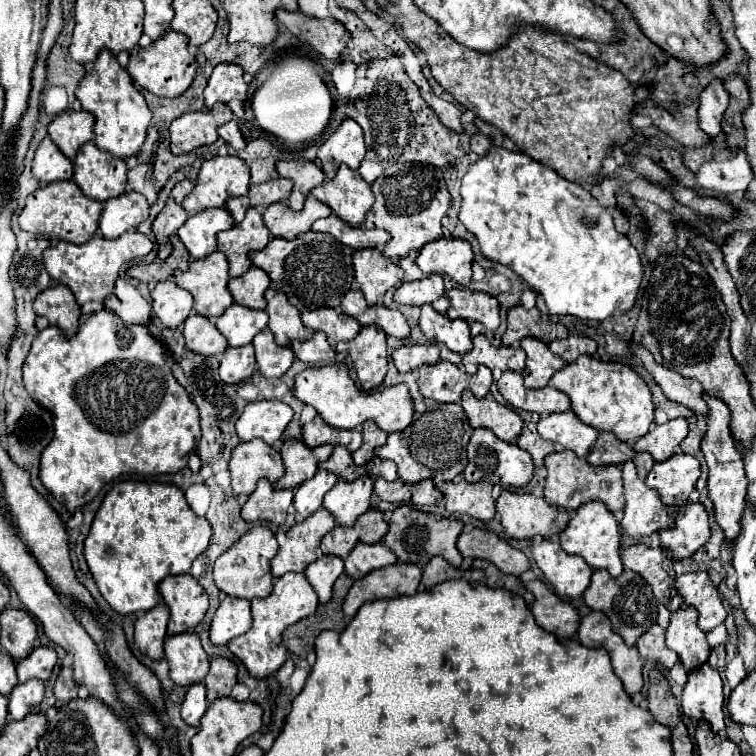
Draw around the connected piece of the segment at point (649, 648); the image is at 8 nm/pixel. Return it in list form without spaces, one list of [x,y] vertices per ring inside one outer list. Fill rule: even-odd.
[[[657,623],[651,625],[649,631],[645,631],[639,641],[637,641],[637,649],[641,653],[643,659],[649,661],[657,661],[661,663],[665,669],[671,669],[677,661],[677,653],[673,653],[671,649],[667,649],[665,645],[665,629],[659,627]]]

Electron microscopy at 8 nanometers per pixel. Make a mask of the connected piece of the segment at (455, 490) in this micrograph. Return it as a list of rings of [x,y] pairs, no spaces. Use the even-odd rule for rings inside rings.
[[[439,483],[439,491],[445,495],[445,509],[449,513],[465,513],[469,517],[489,521],[495,517],[495,499],[491,497],[489,483]]]

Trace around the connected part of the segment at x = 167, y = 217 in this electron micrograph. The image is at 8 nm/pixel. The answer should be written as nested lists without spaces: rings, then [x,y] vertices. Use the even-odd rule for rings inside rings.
[[[179,183],[175,185],[173,193],[169,195],[167,199],[167,205],[165,209],[155,217],[153,221],[153,233],[157,237],[157,243],[159,243],[159,253],[157,257],[161,261],[165,261],[169,255],[171,255],[171,241],[169,237],[183,225],[183,221],[187,219],[187,213],[181,205],[181,201],[185,199],[185,195],[191,191],[191,187],[185,187],[185,183]]]

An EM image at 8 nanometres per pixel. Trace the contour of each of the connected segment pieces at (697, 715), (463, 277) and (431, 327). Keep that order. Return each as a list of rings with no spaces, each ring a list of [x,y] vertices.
[[[709,663],[701,665],[699,671],[689,673],[687,685],[683,689],[681,709],[683,715],[697,721],[709,721],[713,731],[723,735],[725,733],[725,711],[723,711],[723,681],[719,671],[713,669]]]
[[[435,239],[419,249],[417,265],[423,273],[439,273],[449,275],[459,285],[467,285],[471,281],[471,263],[473,251],[471,245],[463,239]]]
[[[431,305],[421,307],[419,327],[431,343],[443,343],[451,351],[463,355],[471,349],[469,325],[463,319],[449,319],[431,309]]]

